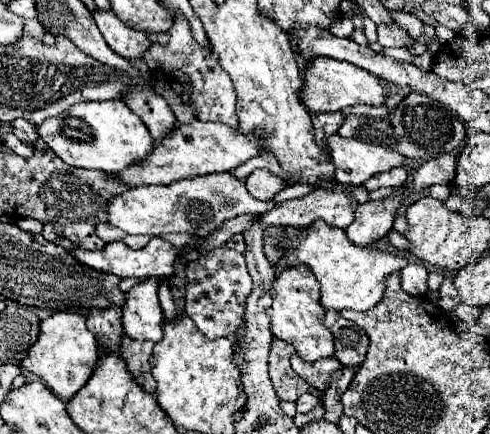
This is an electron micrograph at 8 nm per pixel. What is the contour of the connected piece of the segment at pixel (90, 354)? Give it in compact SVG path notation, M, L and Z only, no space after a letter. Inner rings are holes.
M56 312L42 320L40 336L28 356L20 362L20 370L26 378L44 382L62 402L68 402L88 382L92 374L90 364L96 364L96 360L98 346L92 332L86 328L86 318L74 312Z

